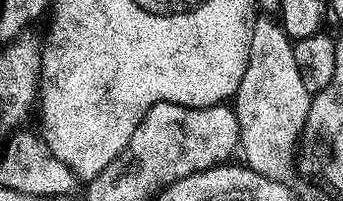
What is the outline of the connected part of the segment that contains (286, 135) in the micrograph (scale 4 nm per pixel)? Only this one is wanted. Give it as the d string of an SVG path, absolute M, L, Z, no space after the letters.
M257 17L250 42L250 62L246 62L246 74L242 74L242 82L234 97L234 111L240 127L239 151L242 156L244 152L243 163L263 176L276 179L285 177L291 162L293 165L311 101L312 94L303 85L298 66L295 65L293 41L285 34L279 21L273 17Z

